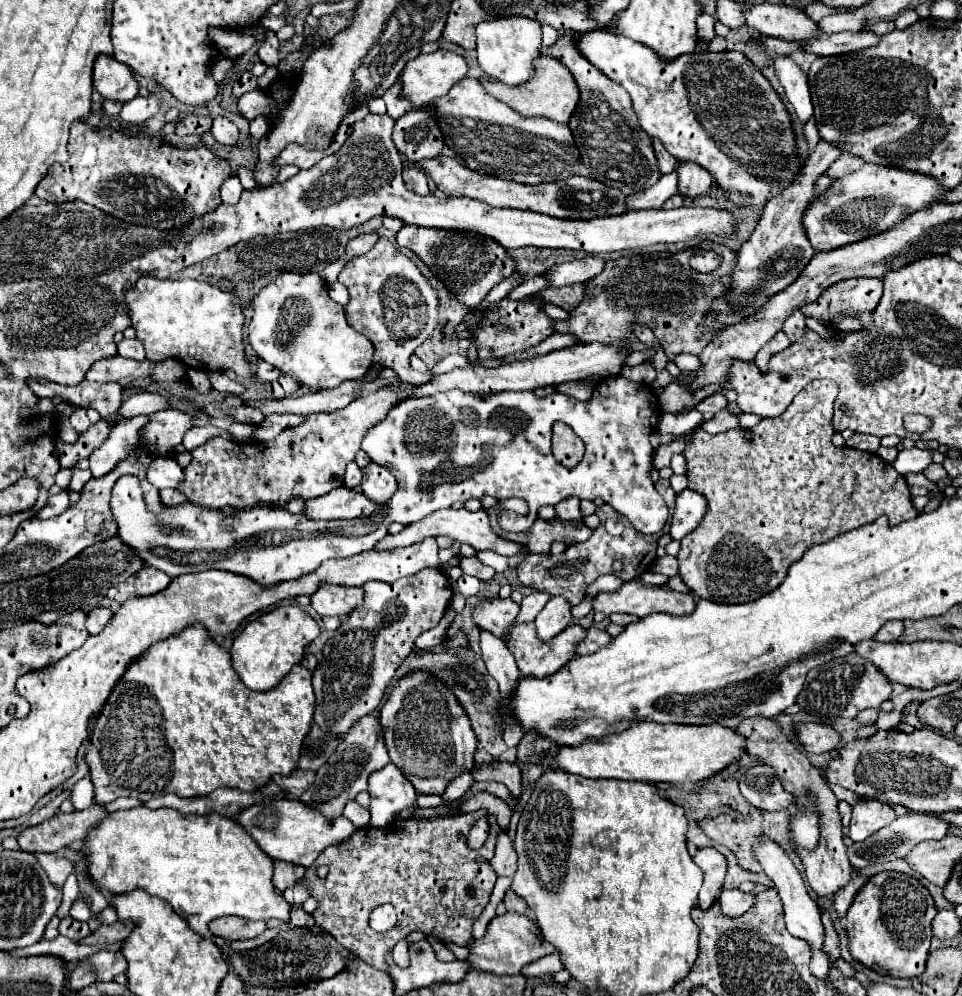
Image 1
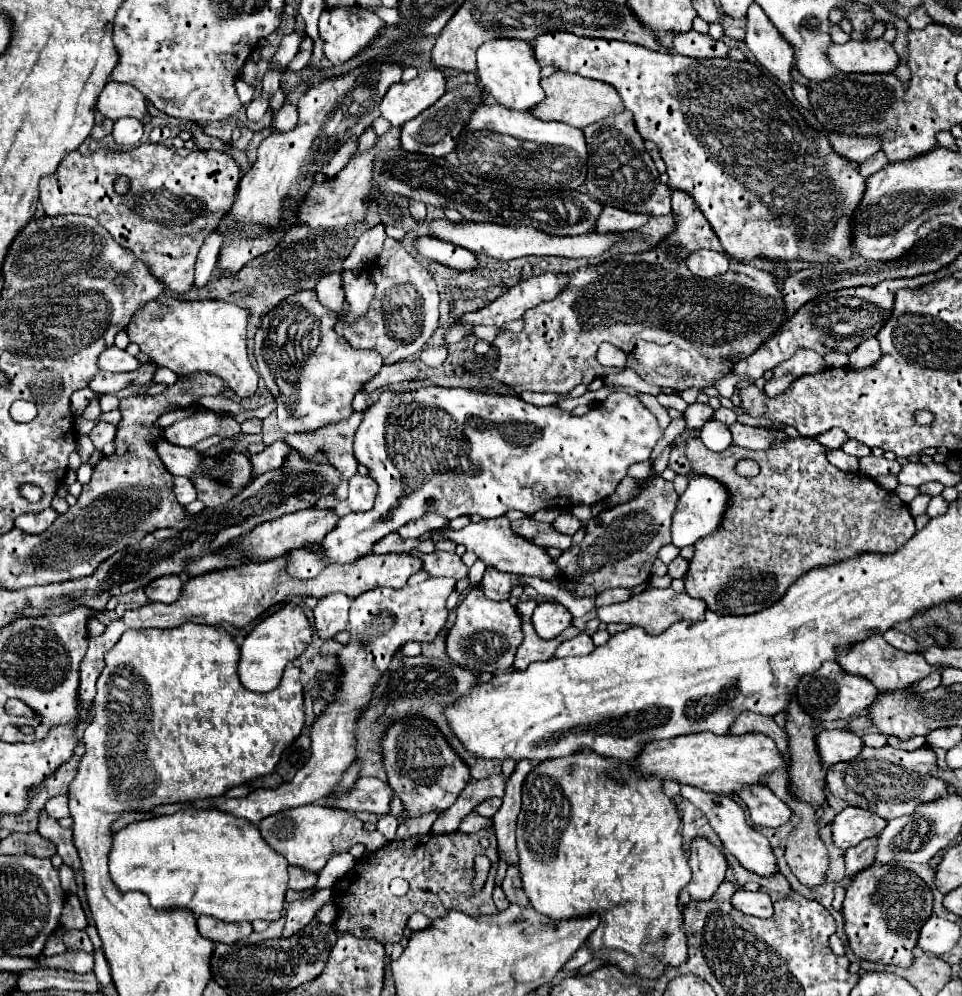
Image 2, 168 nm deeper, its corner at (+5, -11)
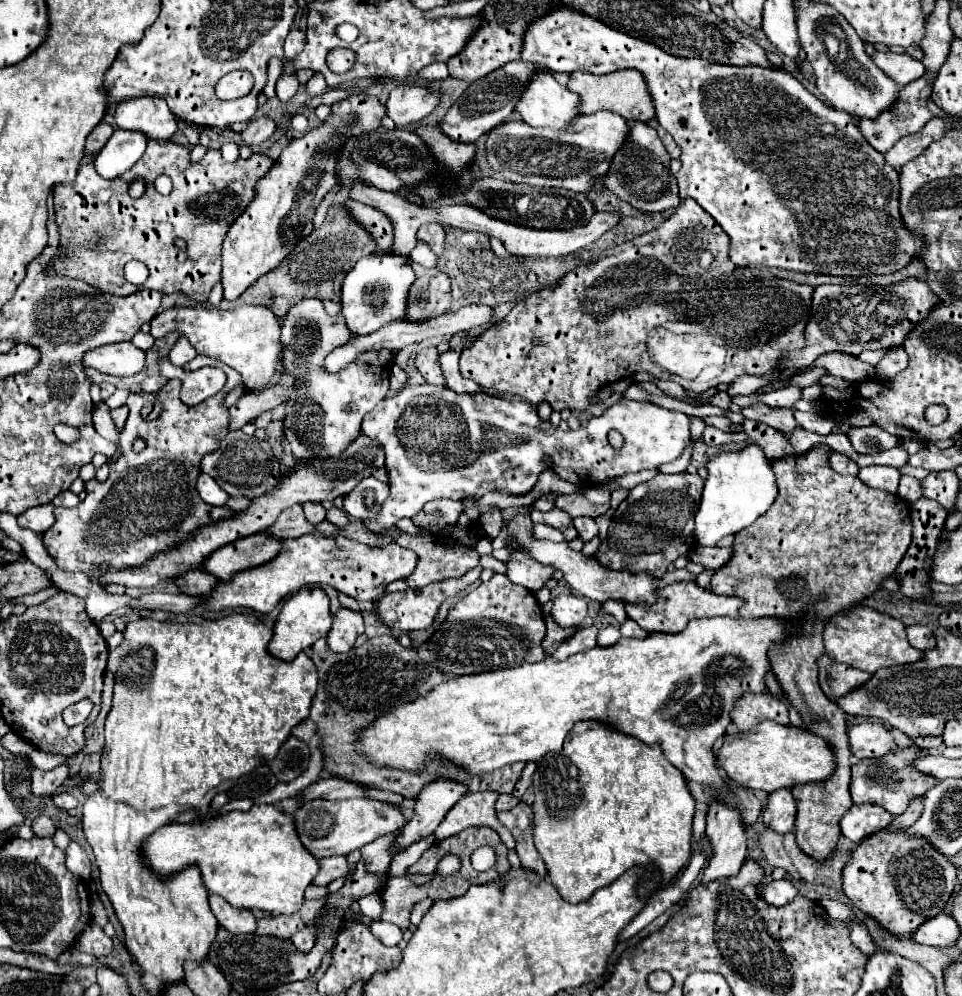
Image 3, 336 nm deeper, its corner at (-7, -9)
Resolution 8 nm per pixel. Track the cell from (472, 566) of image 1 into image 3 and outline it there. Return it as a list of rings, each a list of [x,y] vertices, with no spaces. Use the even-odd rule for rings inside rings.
[[[400,533],[396,543],[404,549],[410,549],[418,555],[416,561],[416,569],[406,577],[408,587],[418,589],[418,587],[426,587],[430,583],[438,583],[444,579],[456,579],[466,575],[472,567],[478,565],[480,555],[476,549],[472,547],[464,547],[464,543],[456,541],[456,539],[440,539],[440,537],[430,537],[430,535],[410,535],[410,533]]]

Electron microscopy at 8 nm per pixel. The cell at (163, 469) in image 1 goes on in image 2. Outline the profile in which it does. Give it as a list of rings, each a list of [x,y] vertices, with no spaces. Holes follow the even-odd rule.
[[[176,477],[174,479],[174,495],[180,505],[186,505],[196,499],[196,489],[188,477]]]

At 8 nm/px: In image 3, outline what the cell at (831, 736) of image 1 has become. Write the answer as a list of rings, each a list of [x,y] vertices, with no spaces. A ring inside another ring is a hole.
[[[860,723],[854,725],[848,731],[850,737],[850,749],[856,759],[870,759],[870,757],[882,757],[888,755],[892,749],[896,749],[894,737],[888,727],[882,723]]]

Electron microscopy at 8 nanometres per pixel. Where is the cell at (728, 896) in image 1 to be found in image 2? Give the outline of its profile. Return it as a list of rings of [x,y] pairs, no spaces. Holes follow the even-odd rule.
[[[738,889],[732,895],[732,907],[738,909],[744,915],[752,915],[752,917],[760,917],[760,919],[768,919],[772,915],[772,897],[764,891],[742,891]]]

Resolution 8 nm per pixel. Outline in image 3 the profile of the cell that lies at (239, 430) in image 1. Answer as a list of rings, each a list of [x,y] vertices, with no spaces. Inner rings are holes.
[[[332,508],[326,514],[326,520],[339,526],[344,527],[349,523],[349,519],[343,510]]]

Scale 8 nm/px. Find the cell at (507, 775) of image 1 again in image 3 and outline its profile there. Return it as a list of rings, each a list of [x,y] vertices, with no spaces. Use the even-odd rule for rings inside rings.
[[[494,791],[462,795],[462,799],[446,813],[444,821],[434,831],[436,841],[458,835],[460,831],[474,827],[474,825],[486,825],[486,827],[492,827],[494,831],[498,831],[498,835],[502,837],[502,841],[508,849],[515,849],[514,837],[496,817],[496,809],[494,809],[496,799],[498,799],[498,795]]]

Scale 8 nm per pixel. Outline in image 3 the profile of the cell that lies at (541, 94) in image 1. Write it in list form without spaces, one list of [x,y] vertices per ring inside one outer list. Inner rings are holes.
[[[622,69],[622,71],[608,73],[608,75],[592,75],[592,73],[576,71],[570,75],[568,89],[582,97],[580,111],[584,115],[592,115],[596,111],[608,109],[608,111],[616,111],[618,115],[624,115],[628,121],[642,121],[642,123],[654,119],[654,115],[656,115],[652,95],[648,93],[644,75],[636,69]]]

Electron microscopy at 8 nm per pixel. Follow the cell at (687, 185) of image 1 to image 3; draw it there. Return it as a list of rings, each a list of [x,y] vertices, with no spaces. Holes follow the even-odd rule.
[[[684,199],[678,205],[678,209],[674,211],[674,215],[670,219],[666,219],[660,227],[656,227],[654,231],[634,237],[632,241],[626,241],[610,257],[576,267],[574,271],[566,273],[554,287],[542,289],[538,293],[528,295],[528,299],[518,301],[502,321],[492,323],[478,337],[478,341],[474,343],[472,349],[462,351],[460,373],[466,379],[476,381],[484,389],[494,389],[500,393],[514,393],[518,397],[524,397],[532,405],[546,401],[558,413],[564,409],[576,411],[576,409],[588,407],[590,397],[598,389],[608,387],[622,379],[630,379],[638,371],[648,371],[648,373],[656,375],[658,379],[676,379],[676,383],[680,383],[680,385],[684,385],[686,381],[692,381],[694,393],[702,393],[710,387],[716,387],[718,383],[732,383],[740,375],[768,375],[780,365],[784,351],[794,351],[794,349],[804,347],[804,327],[810,319],[810,305],[812,305],[814,289],[810,285],[798,285],[798,283],[792,283],[786,279],[772,277],[772,273],[768,273],[768,271],[762,273],[752,267],[734,265],[728,257],[728,239],[730,237],[724,233],[724,229],[694,199]],[[534,337],[540,339],[540,345],[536,345],[536,347],[532,345]]]

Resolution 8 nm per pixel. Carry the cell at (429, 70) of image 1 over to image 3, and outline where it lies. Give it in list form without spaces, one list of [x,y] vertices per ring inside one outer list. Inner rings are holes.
[[[398,85],[390,91],[384,103],[386,115],[396,123],[396,127],[408,127],[430,115],[438,103],[438,93],[418,87],[418,85]]]

